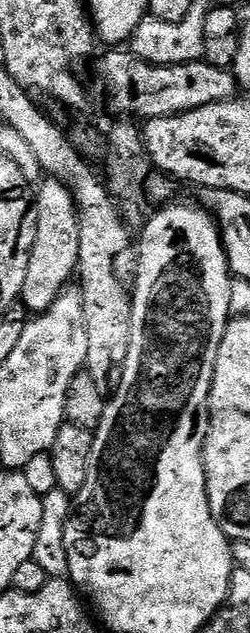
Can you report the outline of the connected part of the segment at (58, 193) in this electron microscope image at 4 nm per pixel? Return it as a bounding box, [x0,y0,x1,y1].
[20,178,80,313]

